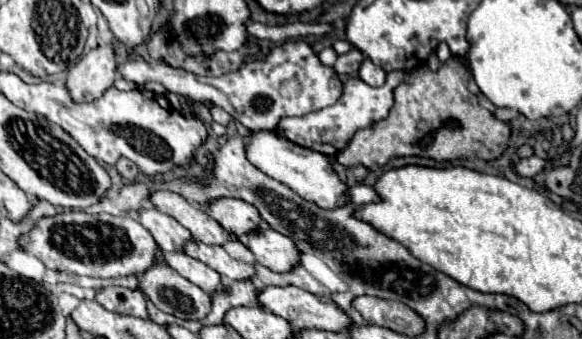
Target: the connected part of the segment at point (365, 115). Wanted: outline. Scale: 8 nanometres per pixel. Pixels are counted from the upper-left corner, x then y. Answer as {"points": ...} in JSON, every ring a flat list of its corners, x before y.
{"points":[[391,71,387,75,387,81,381,87,371,87,365,81,361,81,359,77,351,77,345,81,343,85,343,95,339,97,339,101,331,107,325,107,321,111,315,113,307,113,303,117,283,117,277,125,277,133,301,147,319,151,327,157,335,157,353,137,353,133,357,129,365,129,375,121,381,121,387,117,389,109,393,107,393,91,395,87,403,81,403,73,401,71]]}

